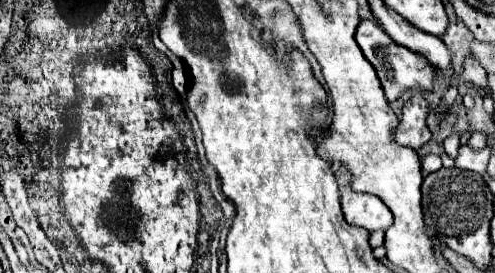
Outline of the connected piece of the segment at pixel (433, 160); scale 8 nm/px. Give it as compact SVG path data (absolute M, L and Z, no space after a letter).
M425 155L421 165L423 165L423 175L429 175L429 173L441 169L441 157L439 155Z

